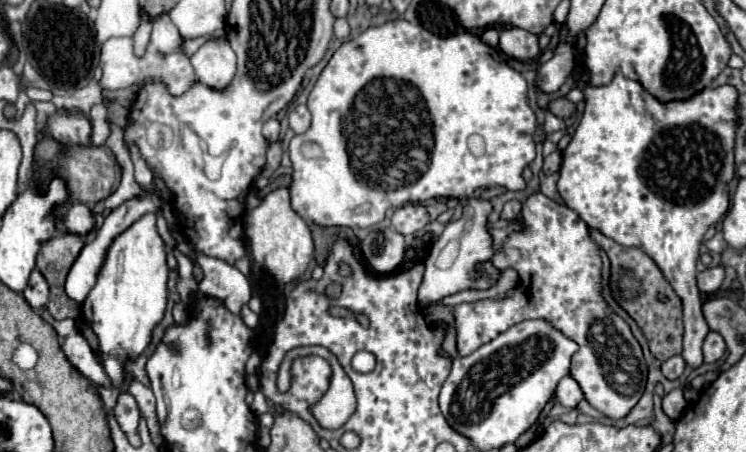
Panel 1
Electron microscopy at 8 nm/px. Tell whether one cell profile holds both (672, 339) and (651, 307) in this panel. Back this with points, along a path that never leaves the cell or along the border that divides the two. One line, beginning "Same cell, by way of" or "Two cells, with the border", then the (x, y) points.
Same cell, by way of (665, 316)

